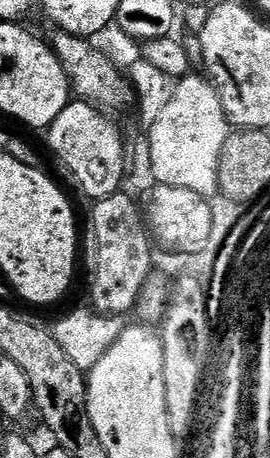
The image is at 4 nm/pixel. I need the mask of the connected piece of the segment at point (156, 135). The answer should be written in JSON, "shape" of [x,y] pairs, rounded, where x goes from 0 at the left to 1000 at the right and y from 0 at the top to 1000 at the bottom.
{"shape":[[[696,162],[652,177],[633,221],[548,277],[552,354],[581,402],[707,415],[774,437],[807,421],[804,362],[856,273],[793,186],[770,172],[744,175],[722,164]]]}

